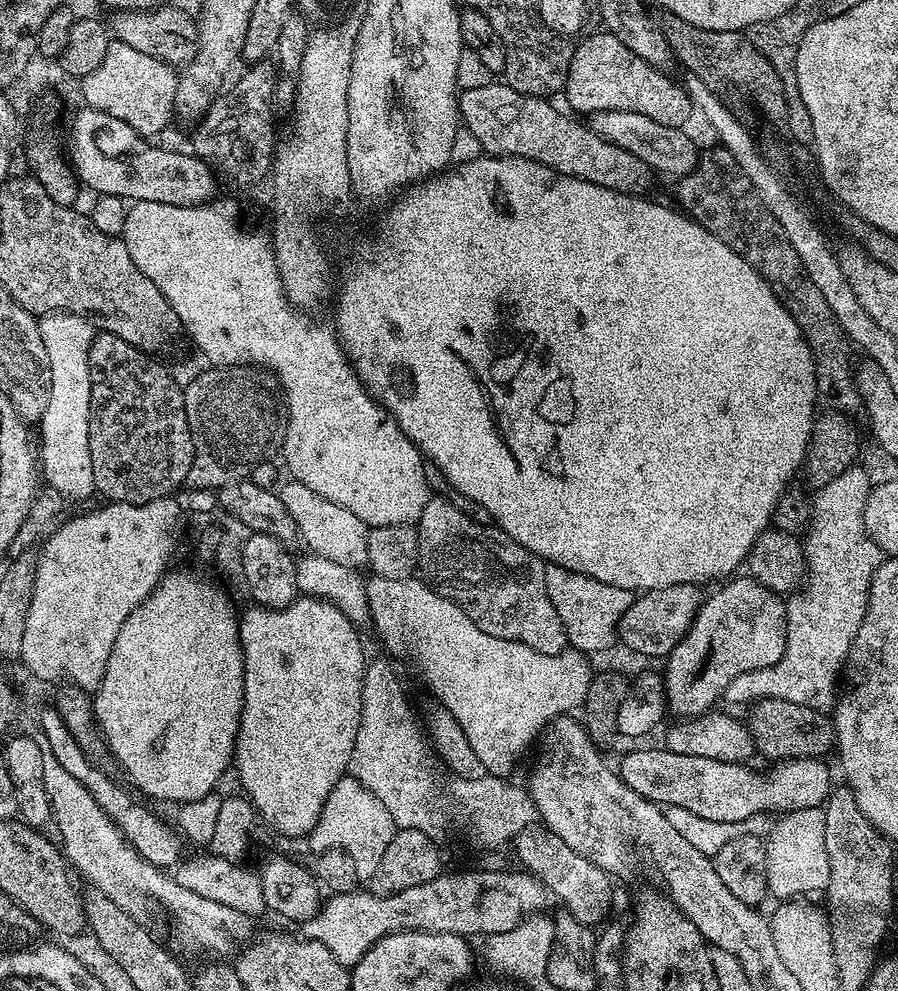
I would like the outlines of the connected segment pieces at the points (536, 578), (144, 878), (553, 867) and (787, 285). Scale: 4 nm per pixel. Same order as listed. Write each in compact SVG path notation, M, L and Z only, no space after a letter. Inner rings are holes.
M444 498L429 499L427 506L422 510L418 521L418 564L424 567L424 572L434 588L447 600L453 600L464 613L469 616L479 628L486 630L486 634L494 634L494 638L502 638L503 640L513 640L519 644L530 646L534 650L538 650L542 654L550 654L556 656L559 652L565 651L569 647L568 636L564 633L562 626L562 618L558 618L558 610L554 610L554 602L550 602L550 594L546 594L546 574L544 573L545 561L539 556L535 556L530 550L526 550L518 542L514 542L514 538L510 538L501 528L493 526L491 523L480 524L479 519L468 516L455 503L451 504L448 500L440 500Z
M44 755L42 770L44 792L48 796L50 813L56 819L56 828L60 831L62 851L69 865L79 875L81 872L86 876L97 891L104 892L115 901L124 898L120 896L149 896L157 900L162 907L168 908L177 934L208 952L215 950L218 941L230 937L232 932L247 923L245 914L211 901L210 898L202 898L186 890L186 886L178 886L178 882L167 871L144 860L125 840L115 821L99 808L94 798L58 764L54 756Z
M532 826L521 835L523 864L529 873L543 881L545 887L564 902L563 907L589 926L597 926L610 912L612 886L609 873L592 862L585 853L571 850L568 843L543 826Z
M713 146L699 153L696 169L675 181L675 203L714 238L726 242L730 250L746 261L772 288L782 306L798 322L816 363L816 395L825 409L834 412L859 413L860 391L854 383L853 345L840 328L829 303L807 276L804 261L790 244L770 210L762 204L746 175L734 162L730 150Z

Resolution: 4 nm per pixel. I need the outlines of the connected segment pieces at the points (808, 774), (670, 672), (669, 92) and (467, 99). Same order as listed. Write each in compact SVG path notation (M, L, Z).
M660 746L660 748L634 750L624 755L616 770L624 784L653 803L685 806L699 817L733 824L736 821L744 821L748 817L773 814L772 812L776 810L789 812L821 807L828 799L828 793L832 789L830 770L824 763L826 762L819 757L785 760L773 765L770 774L762 774L750 770L748 768L750 766L746 764L732 764L722 762L720 759L678 754L676 751L670 751L667 747Z
M744 574L741 575L741 580L736 580L737 578L729 579L727 582L721 583L720 588L712 597L705 599L700 605L698 614L694 618L694 622L690 626L690 630L686 635L680 639L678 646L674 646L674 650L668 653L666 657L666 663L668 665L665 668L662 668L662 679L664 682L664 694L666 697L666 708L669 713L672 712L676 715L676 718L695 718L697 716L703 716L705 712L715 709L717 707L716 699L723 694L724 691L729 691L732 688L732 683L734 678L738 678L742 674L747 672L753 672L759 668L769 668L774 666L782 658L782 654L786 650L786 642L788 641L788 610L783 600L777 593L773 592L771 587L766 584L760 584L757 580L752 579L751 576Z
M599 30L593 36L577 43L573 58L569 62L568 77L564 83L563 99L568 99L571 111L609 112L610 110L630 110L643 114L662 126L684 128L687 120L694 116L692 100L679 83L667 76L666 71L648 64L607 30Z
M493 82L478 90L461 91L458 116L489 156L524 156L550 166L563 176L579 176L615 192L640 194L643 188L651 186L654 173L647 164L604 140L591 127L584 125L583 128L578 121L571 120L576 119L571 115L563 116L552 103L543 96L518 94L507 82Z

